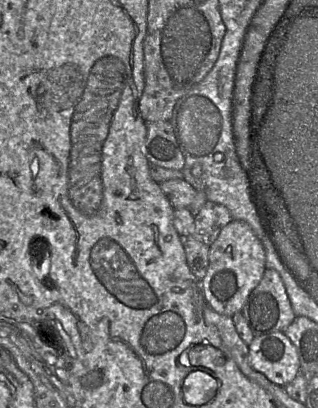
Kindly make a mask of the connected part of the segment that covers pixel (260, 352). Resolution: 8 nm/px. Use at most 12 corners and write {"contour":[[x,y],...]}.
{"contour":[[282,331],[254,336],[250,365],[284,386],[300,372]]}

